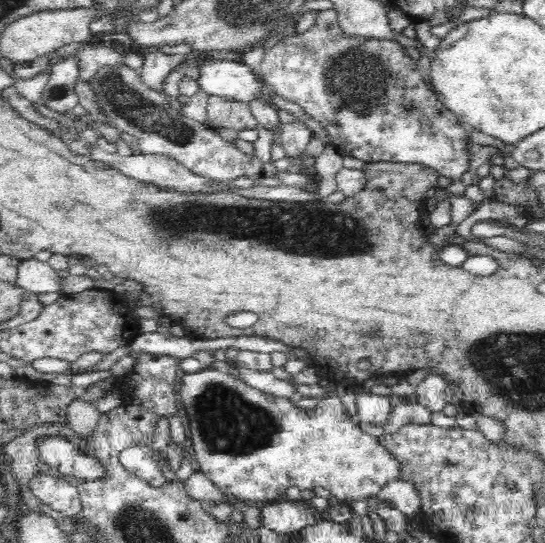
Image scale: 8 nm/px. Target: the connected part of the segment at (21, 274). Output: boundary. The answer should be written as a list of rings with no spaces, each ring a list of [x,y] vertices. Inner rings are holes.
[[[36,259],[20,260],[17,285],[28,295],[60,291],[62,277],[47,262]]]

